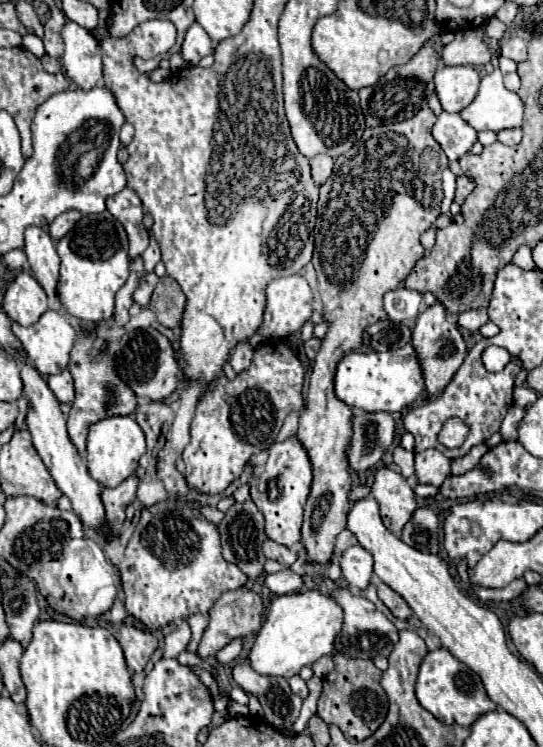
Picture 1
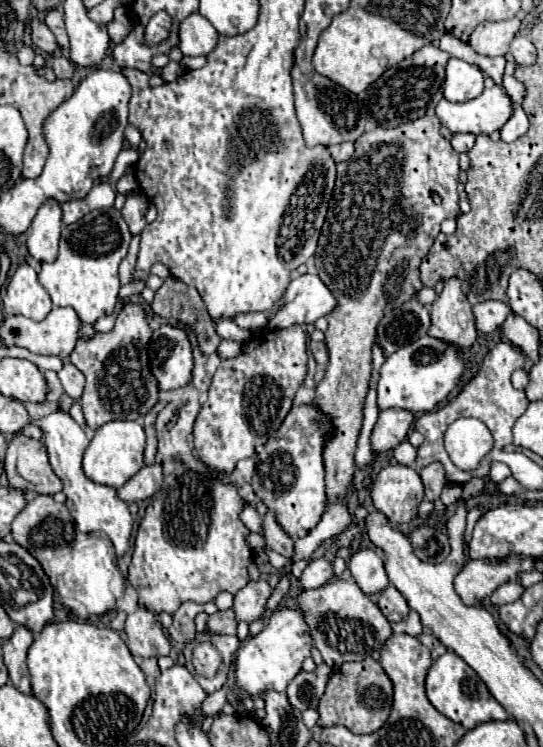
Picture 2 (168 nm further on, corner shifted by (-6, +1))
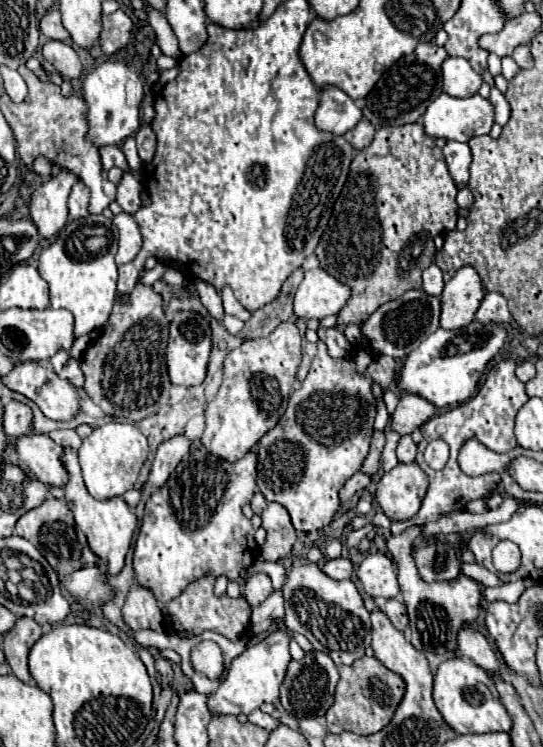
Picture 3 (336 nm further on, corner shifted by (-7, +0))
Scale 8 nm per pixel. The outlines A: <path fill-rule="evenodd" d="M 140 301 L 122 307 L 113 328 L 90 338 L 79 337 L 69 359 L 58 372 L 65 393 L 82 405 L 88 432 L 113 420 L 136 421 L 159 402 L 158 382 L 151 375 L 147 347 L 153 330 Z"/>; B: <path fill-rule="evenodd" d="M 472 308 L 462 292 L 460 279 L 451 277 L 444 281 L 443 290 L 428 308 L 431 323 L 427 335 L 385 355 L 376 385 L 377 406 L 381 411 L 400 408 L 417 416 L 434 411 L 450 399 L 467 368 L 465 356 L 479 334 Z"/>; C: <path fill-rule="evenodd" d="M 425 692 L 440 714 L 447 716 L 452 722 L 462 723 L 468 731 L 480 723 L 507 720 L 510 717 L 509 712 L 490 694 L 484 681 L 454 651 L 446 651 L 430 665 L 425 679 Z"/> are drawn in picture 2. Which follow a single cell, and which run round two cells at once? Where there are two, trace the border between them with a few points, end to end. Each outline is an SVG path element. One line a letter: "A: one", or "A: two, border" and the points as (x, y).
A: two, border (67, 360), (85, 378), (85, 384), (79, 400)
B: two, border (427, 335), (432, 335), (450, 343), (465, 355)
C: one

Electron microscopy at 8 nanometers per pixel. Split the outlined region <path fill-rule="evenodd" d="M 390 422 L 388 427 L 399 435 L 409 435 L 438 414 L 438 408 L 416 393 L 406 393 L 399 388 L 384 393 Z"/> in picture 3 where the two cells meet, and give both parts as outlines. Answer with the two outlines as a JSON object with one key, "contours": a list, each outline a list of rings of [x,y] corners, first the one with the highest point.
{"contours":[[[[392,388],[392,390],[384,393],[383,399],[385,400],[385,405],[387,406],[387,412],[389,413],[389,417],[392,417],[392,413],[397,408],[399,404],[399,400],[404,395],[404,391],[401,391],[399,388]]],[[[406,393],[390,417],[388,427],[399,435],[409,435],[438,414],[438,408],[416,393]]]]}

